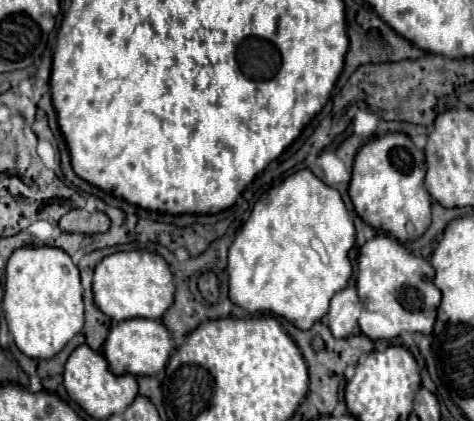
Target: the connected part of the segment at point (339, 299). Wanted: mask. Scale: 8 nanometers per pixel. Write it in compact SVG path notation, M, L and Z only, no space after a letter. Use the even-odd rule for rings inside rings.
M346 286L336 292L330 310L328 310L328 326L334 338L346 338L356 330L356 320L360 316L360 300L354 286Z

